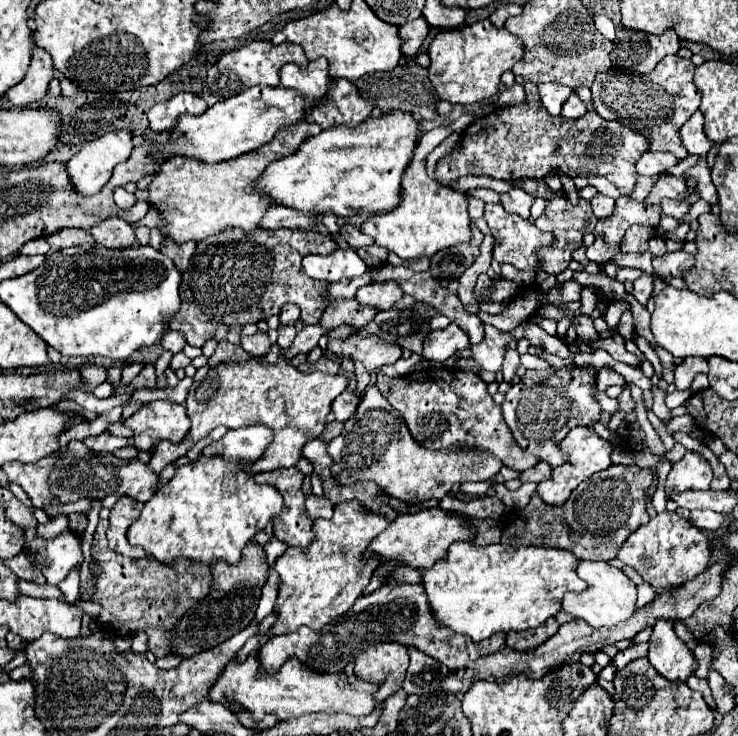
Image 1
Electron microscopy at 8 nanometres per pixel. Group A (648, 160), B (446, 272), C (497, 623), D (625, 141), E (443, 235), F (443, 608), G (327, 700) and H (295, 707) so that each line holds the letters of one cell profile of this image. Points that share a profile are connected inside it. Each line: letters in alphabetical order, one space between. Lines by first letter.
A
B
C F
D
E
G H

